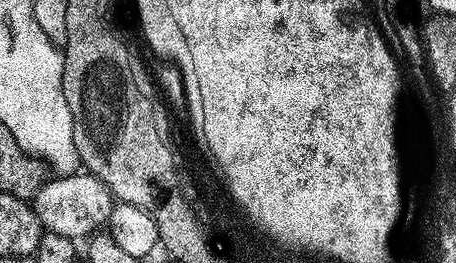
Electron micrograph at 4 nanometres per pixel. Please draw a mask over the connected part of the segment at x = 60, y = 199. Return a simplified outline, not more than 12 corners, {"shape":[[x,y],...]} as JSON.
{"shape":[[94,175],[41,183],[45,229],[77,242],[107,225],[114,207]]}

